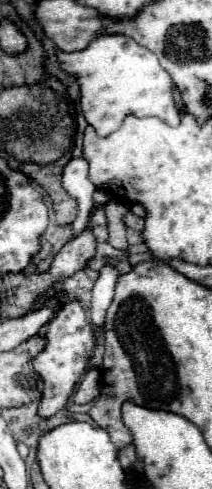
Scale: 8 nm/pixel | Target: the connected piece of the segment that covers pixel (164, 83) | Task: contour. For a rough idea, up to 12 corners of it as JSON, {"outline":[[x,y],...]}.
{"outline":[[121,35],[57,51],[99,137],[181,111],[149,49]]}

